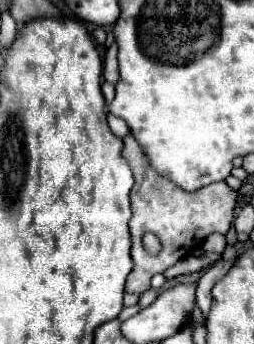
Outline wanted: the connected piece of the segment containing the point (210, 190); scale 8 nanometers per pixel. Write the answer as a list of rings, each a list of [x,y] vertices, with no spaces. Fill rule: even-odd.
[[[131,132],[123,138],[123,142],[125,142],[123,154],[125,154],[125,158],[127,158],[127,162],[133,170],[133,176],[135,176],[135,184],[133,184],[133,190],[131,190],[131,212],[133,212],[133,216],[131,216],[131,222],[129,222],[133,270],[127,276],[125,292],[143,294],[145,290],[151,288],[151,278],[155,274],[165,272],[169,266],[173,266],[181,258],[195,254],[195,250],[201,248],[203,240],[209,234],[213,234],[213,232],[227,234],[227,230],[233,222],[237,192],[231,190],[225,182],[217,182],[213,186],[205,186],[205,188],[195,190],[195,192],[185,192],[175,182],[157,174],[157,170],[151,168],[149,158],[145,156],[141,144],[135,140],[135,136]],[[147,232],[153,232],[161,242],[161,252],[155,254],[155,256],[151,256],[141,242],[143,234],[147,234]]]

